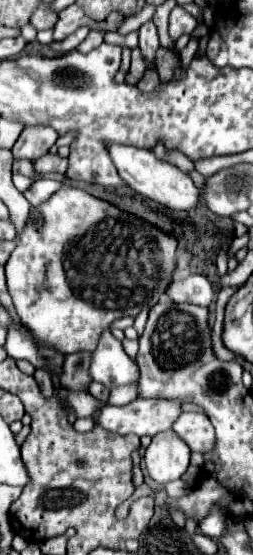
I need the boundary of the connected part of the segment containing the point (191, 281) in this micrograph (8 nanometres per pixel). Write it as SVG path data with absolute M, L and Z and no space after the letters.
M191 274L185 280L173 280L167 294L173 302L189 302L197 306L209 306L213 300L213 288L201 274Z

